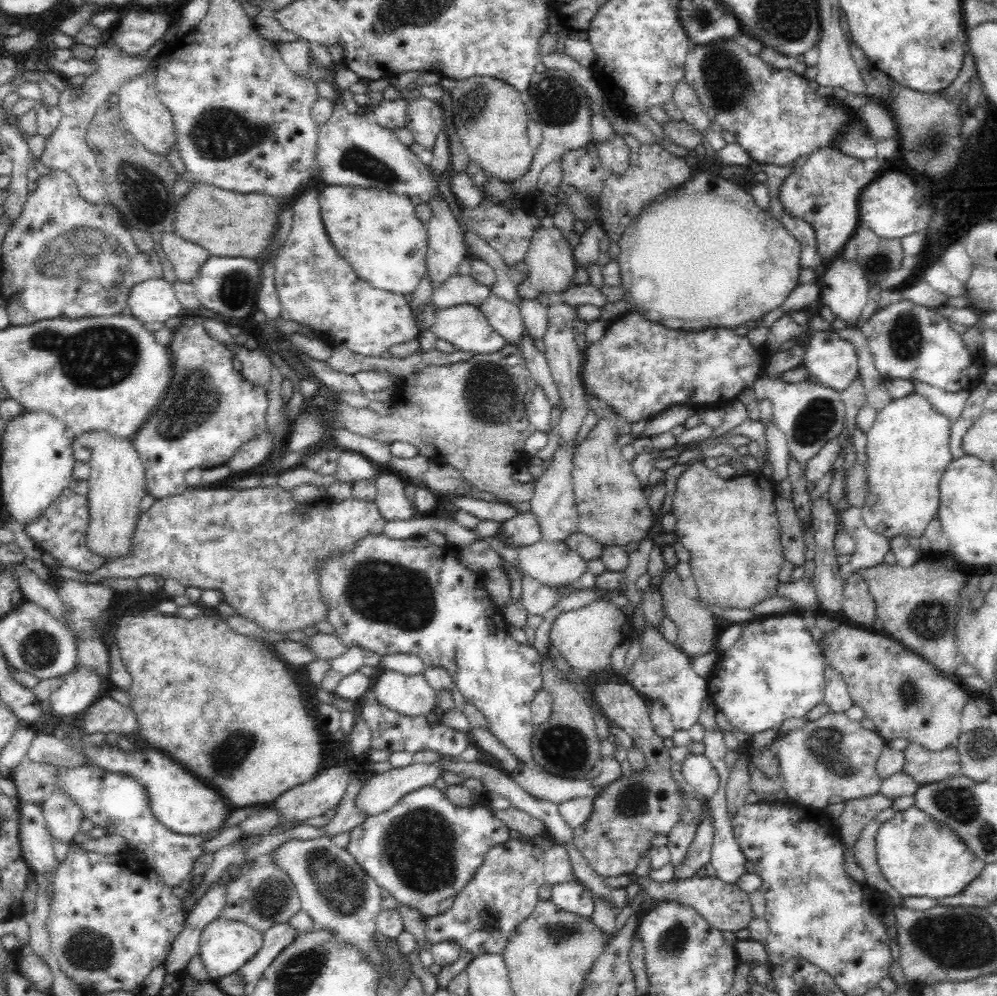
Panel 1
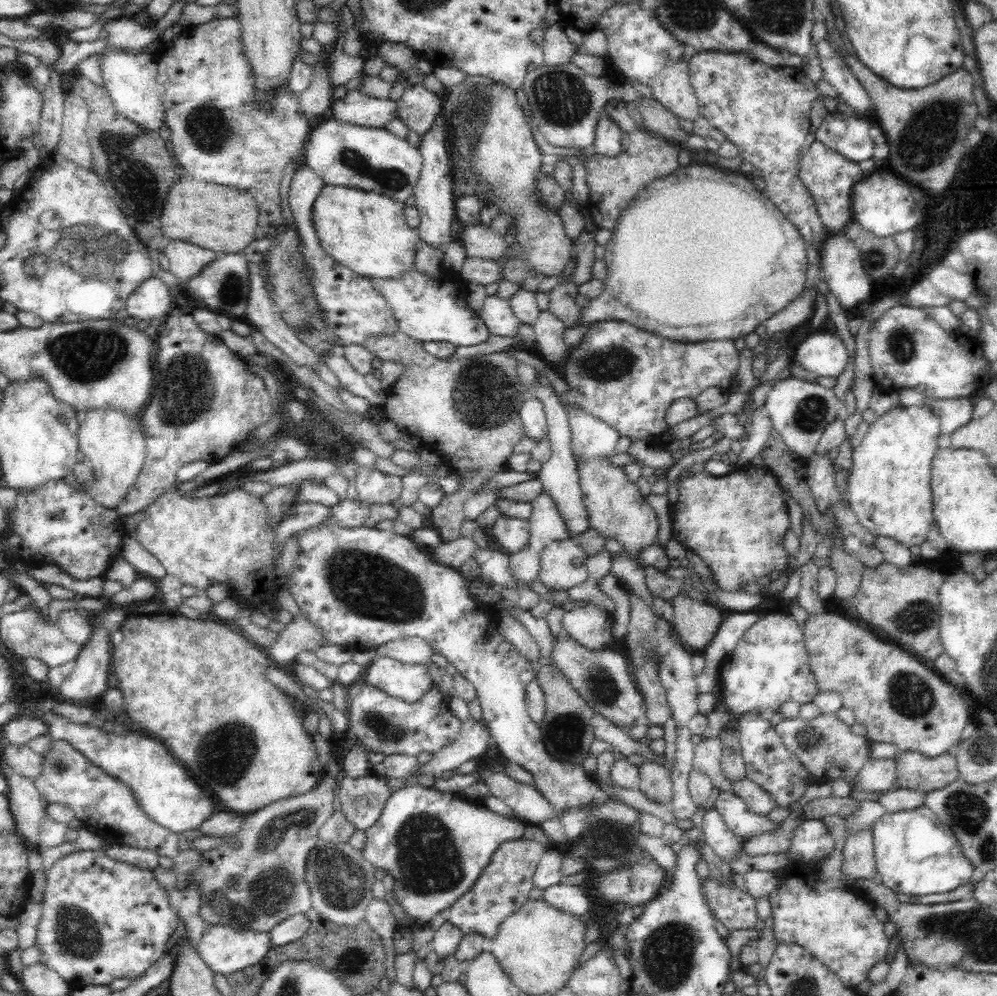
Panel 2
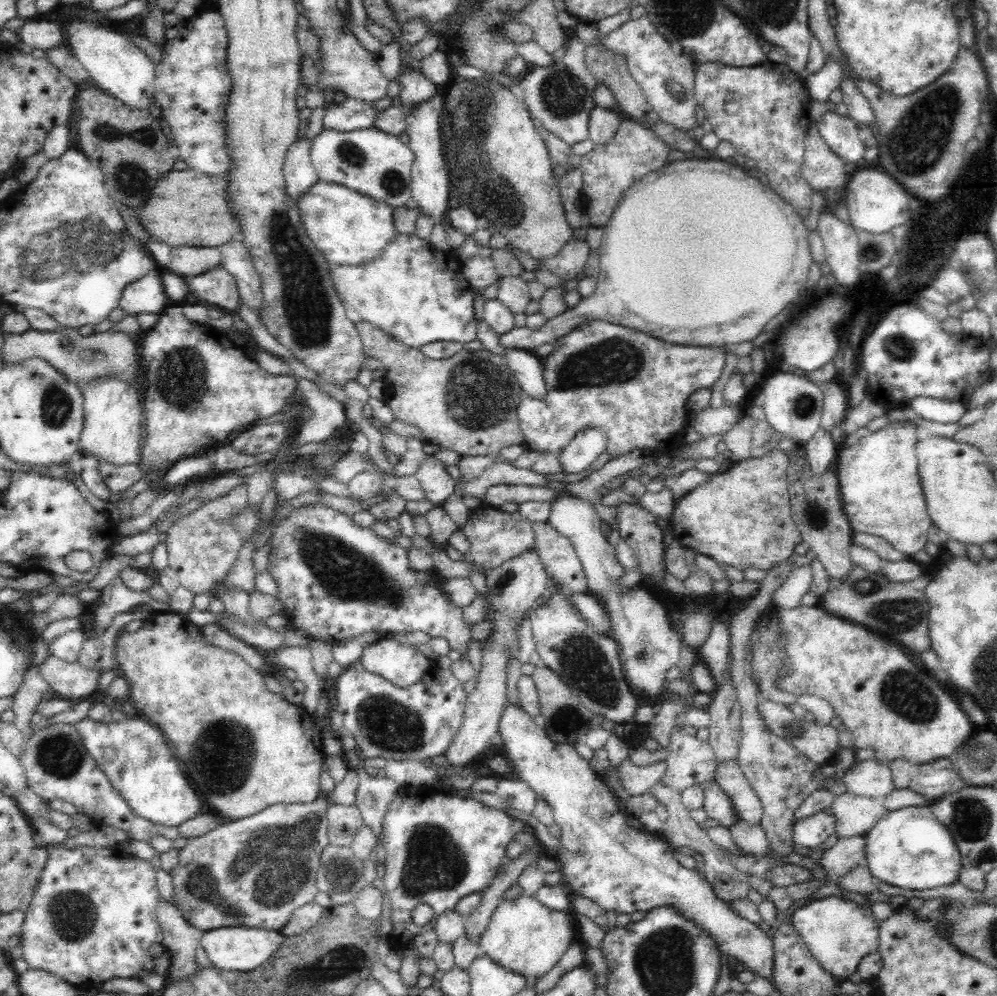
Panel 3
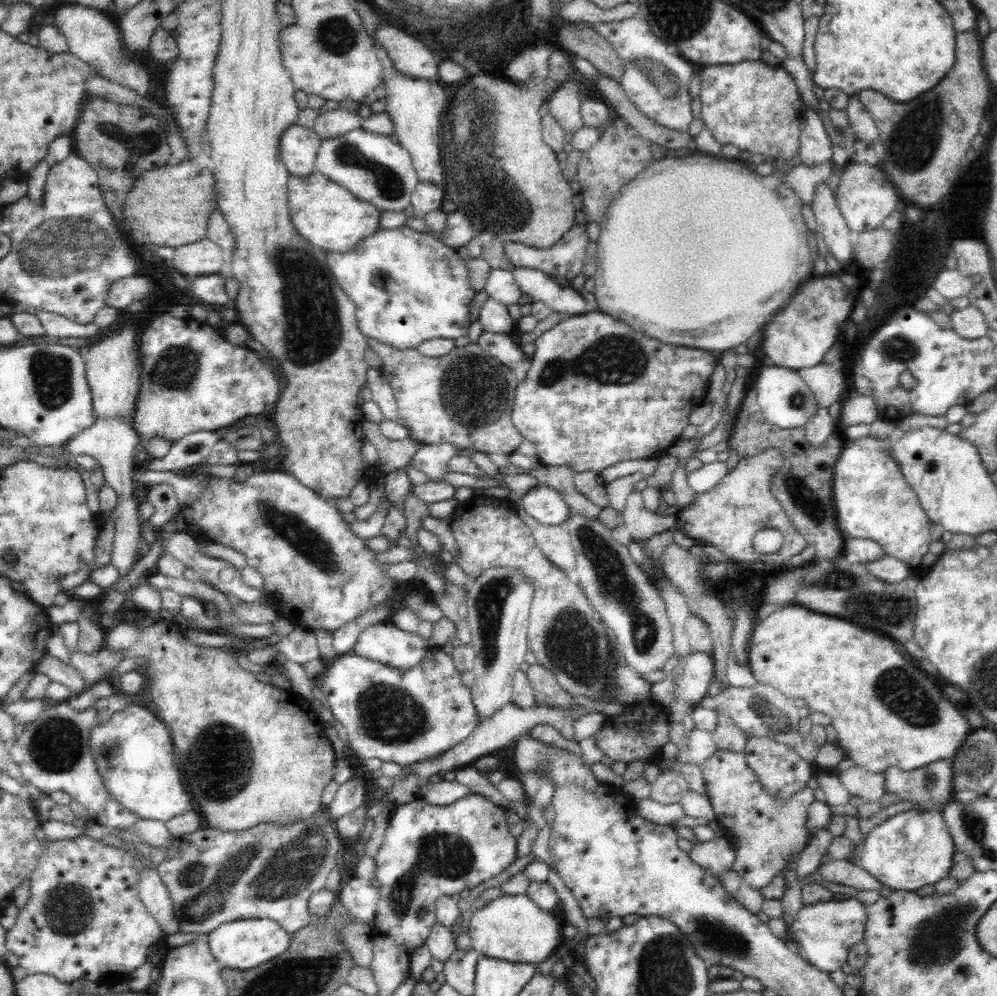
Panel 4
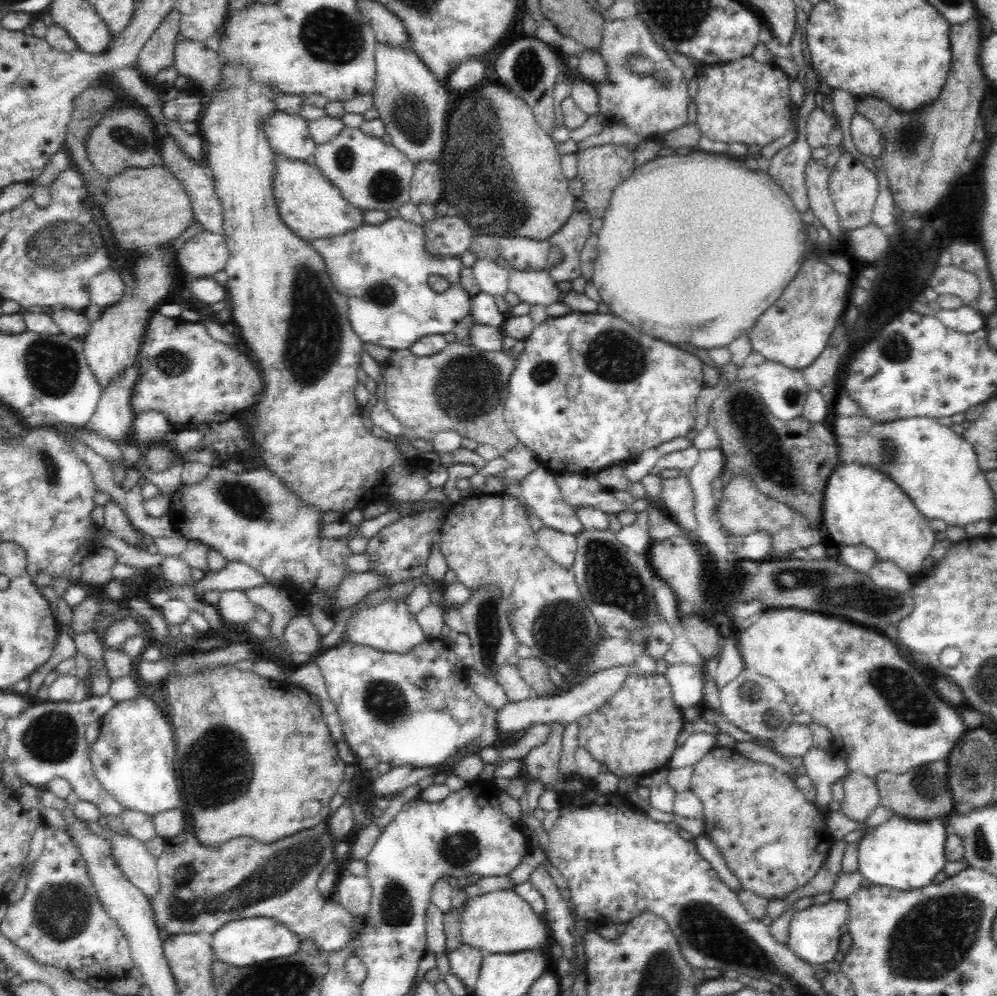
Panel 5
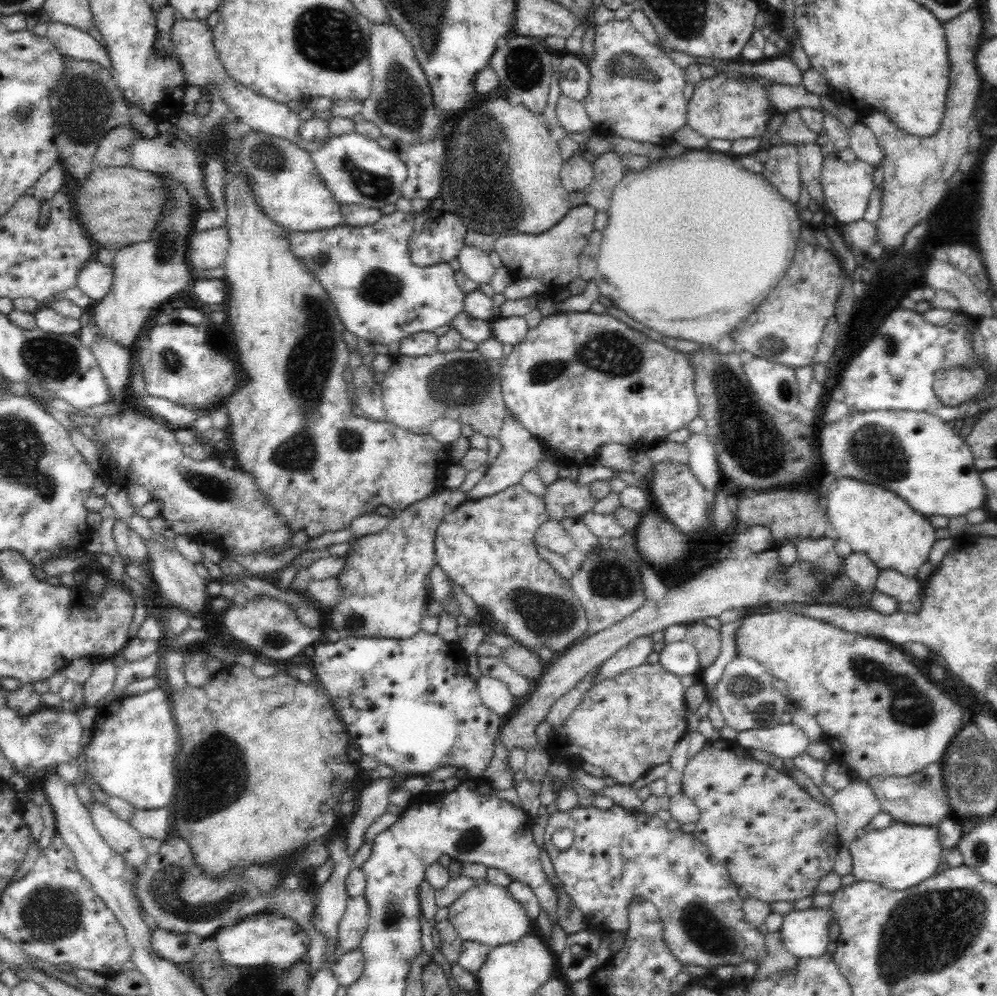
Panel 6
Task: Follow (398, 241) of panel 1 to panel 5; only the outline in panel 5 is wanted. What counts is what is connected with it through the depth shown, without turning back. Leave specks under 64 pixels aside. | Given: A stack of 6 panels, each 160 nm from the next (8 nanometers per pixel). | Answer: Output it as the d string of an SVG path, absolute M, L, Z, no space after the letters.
M277 155L274 197L283 222L303 239L325 239L346 234L365 224L365 211L350 204L340 190L322 175L314 162L302 162Z

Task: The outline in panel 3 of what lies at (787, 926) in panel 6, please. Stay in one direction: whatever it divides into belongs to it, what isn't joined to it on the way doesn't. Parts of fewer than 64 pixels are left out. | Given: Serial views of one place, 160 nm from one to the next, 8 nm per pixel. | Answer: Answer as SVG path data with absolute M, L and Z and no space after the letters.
M840 895L807 900L792 914L790 924L800 934L822 968L838 980L847 980L857 972L858 964L879 947L879 922L867 905L844 899Z

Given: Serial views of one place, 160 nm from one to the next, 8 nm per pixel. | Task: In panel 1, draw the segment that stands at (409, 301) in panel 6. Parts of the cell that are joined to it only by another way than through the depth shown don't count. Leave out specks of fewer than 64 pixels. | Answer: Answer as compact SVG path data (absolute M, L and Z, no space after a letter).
M430 302L423 308L421 315L414 317L415 325L420 332L426 329L431 330L438 338L451 342L456 348L463 351L470 351L470 353L479 355L490 354L498 352L508 344L507 340L490 326L486 315L473 304L459 304L434 311L432 302Z

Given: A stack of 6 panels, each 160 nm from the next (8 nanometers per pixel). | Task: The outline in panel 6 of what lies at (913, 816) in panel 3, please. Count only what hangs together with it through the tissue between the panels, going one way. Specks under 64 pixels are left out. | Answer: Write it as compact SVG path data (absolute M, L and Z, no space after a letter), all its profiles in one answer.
M892 821L880 830L861 833L848 847L853 858L853 875L857 880L872 881L890 890L906 890L936 874L942 862L943 848L937 826Z

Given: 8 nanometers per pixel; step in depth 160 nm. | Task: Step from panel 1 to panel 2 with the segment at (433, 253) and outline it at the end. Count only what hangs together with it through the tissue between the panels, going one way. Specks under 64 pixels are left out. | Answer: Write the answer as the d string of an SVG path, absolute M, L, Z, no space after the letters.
M438 116L436 122L424 136L421 136L419 151L423 158L420 180L418 186L414 188L413 196L415 205L420 211L421 221L418 228L419 238L424 243L445 250L445 248L458 237L451 235L452 224L455 218L455 197L453 194L454 170L446 146L446 128L444 128L444 118Z

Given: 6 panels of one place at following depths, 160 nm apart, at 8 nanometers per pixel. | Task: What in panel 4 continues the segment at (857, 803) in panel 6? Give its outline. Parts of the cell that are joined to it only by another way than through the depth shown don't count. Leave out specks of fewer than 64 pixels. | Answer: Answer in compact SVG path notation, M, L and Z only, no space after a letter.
M854 765L846 772L838 773L840 781L847 788L851 796L860 796L864 804L880 800L887 792L883 772L870 772L865 766Z

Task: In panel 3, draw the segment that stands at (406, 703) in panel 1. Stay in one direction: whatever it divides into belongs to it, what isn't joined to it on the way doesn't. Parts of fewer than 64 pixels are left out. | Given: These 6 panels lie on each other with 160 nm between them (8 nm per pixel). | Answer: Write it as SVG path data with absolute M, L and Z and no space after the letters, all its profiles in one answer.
M386 637L364 649L360 662L367 672L382 676L398 688L420 682L433 665L433 660L426 660L417 648L394 643Z

